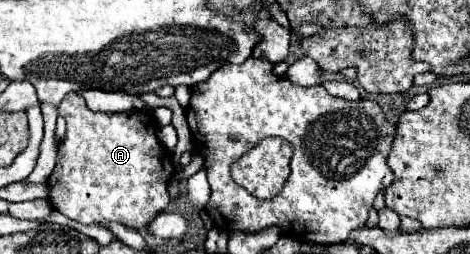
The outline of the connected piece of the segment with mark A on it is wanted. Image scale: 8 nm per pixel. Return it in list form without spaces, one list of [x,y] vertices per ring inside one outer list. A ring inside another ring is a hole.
[[[68,93],[58,107],[58,115],[66,117],[68,129],[64,141],[58,145],[58,161],[48,179],[52,207],[78,223],[118,221],[132,229],[148,225],[156,213],[170,203],[168,181],[174,175],[172,153],[156,137],[158,123],[152,113],[94,113],[86,107],[84,97]]]

